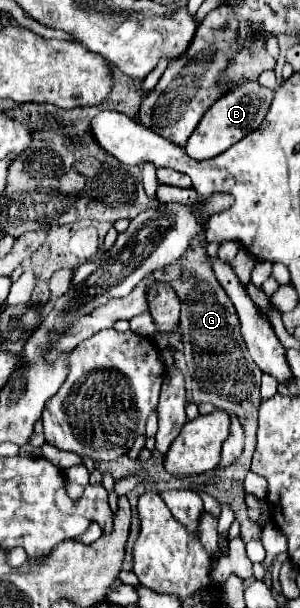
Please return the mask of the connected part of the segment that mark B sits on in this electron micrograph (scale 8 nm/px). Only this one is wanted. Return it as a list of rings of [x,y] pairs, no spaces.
[[[247,82],[245,86],[239,86],[231,92],[227,92],[225,96],[221,96],[199,120],[195,132],[189,136],[187,140],[187,154],[195,160],[207,160],[213,158],[221,152],[225,152],[227,148],[231,148],[235,142],[239,142],[241,138],[245,138],[249,132],[257,130],[261,126],[261,122],[265,120],[265,114],[271,106],[273,100],[273,90],[261,86],[259,82]]]

